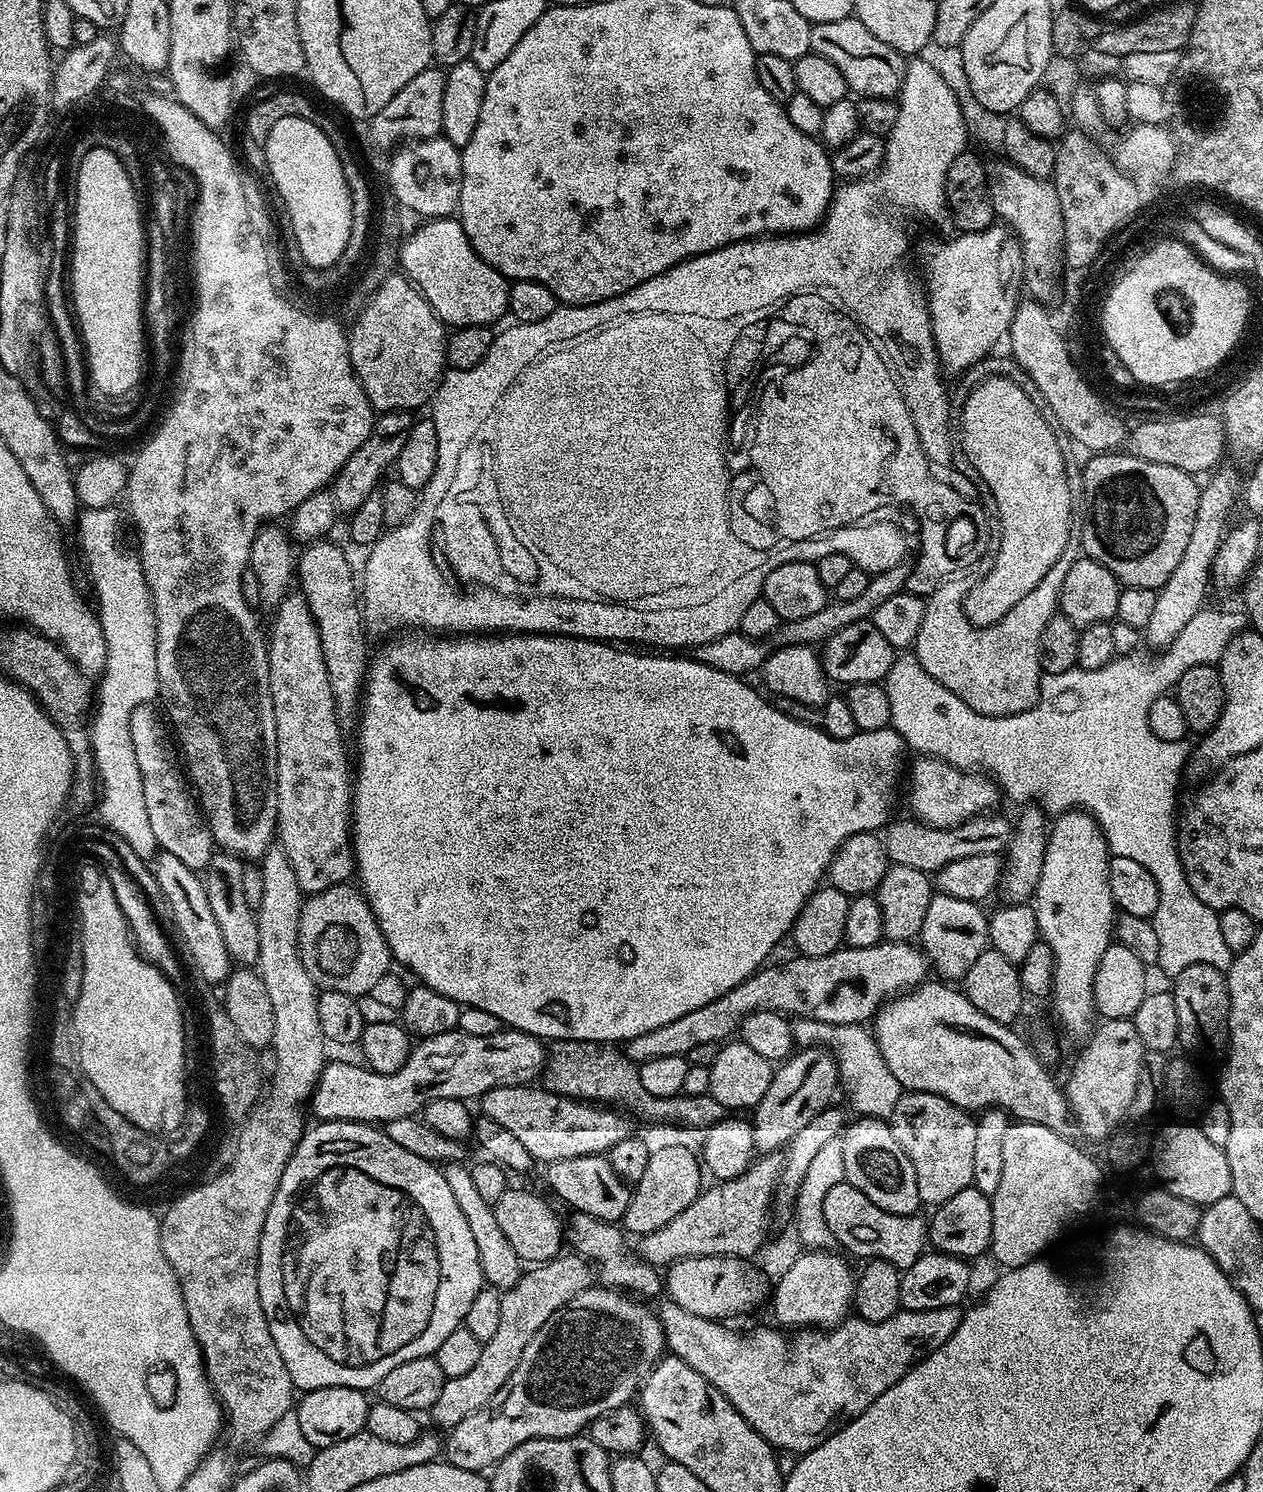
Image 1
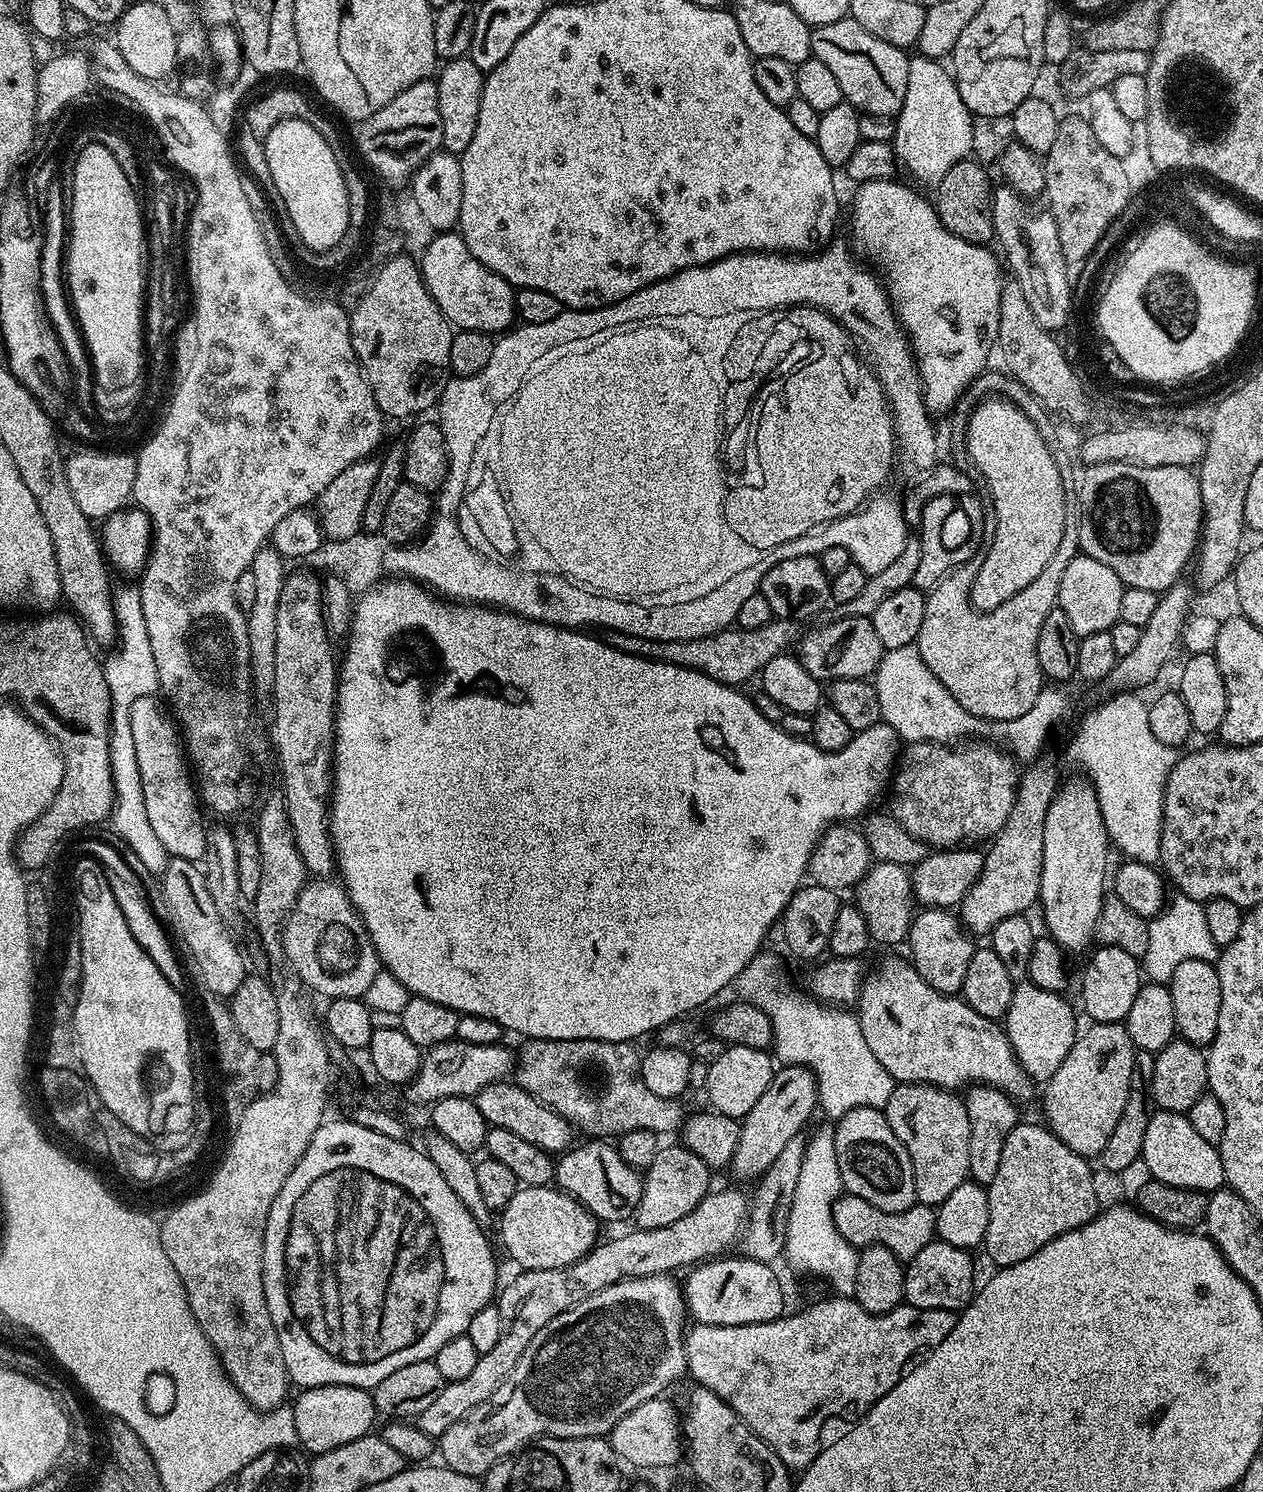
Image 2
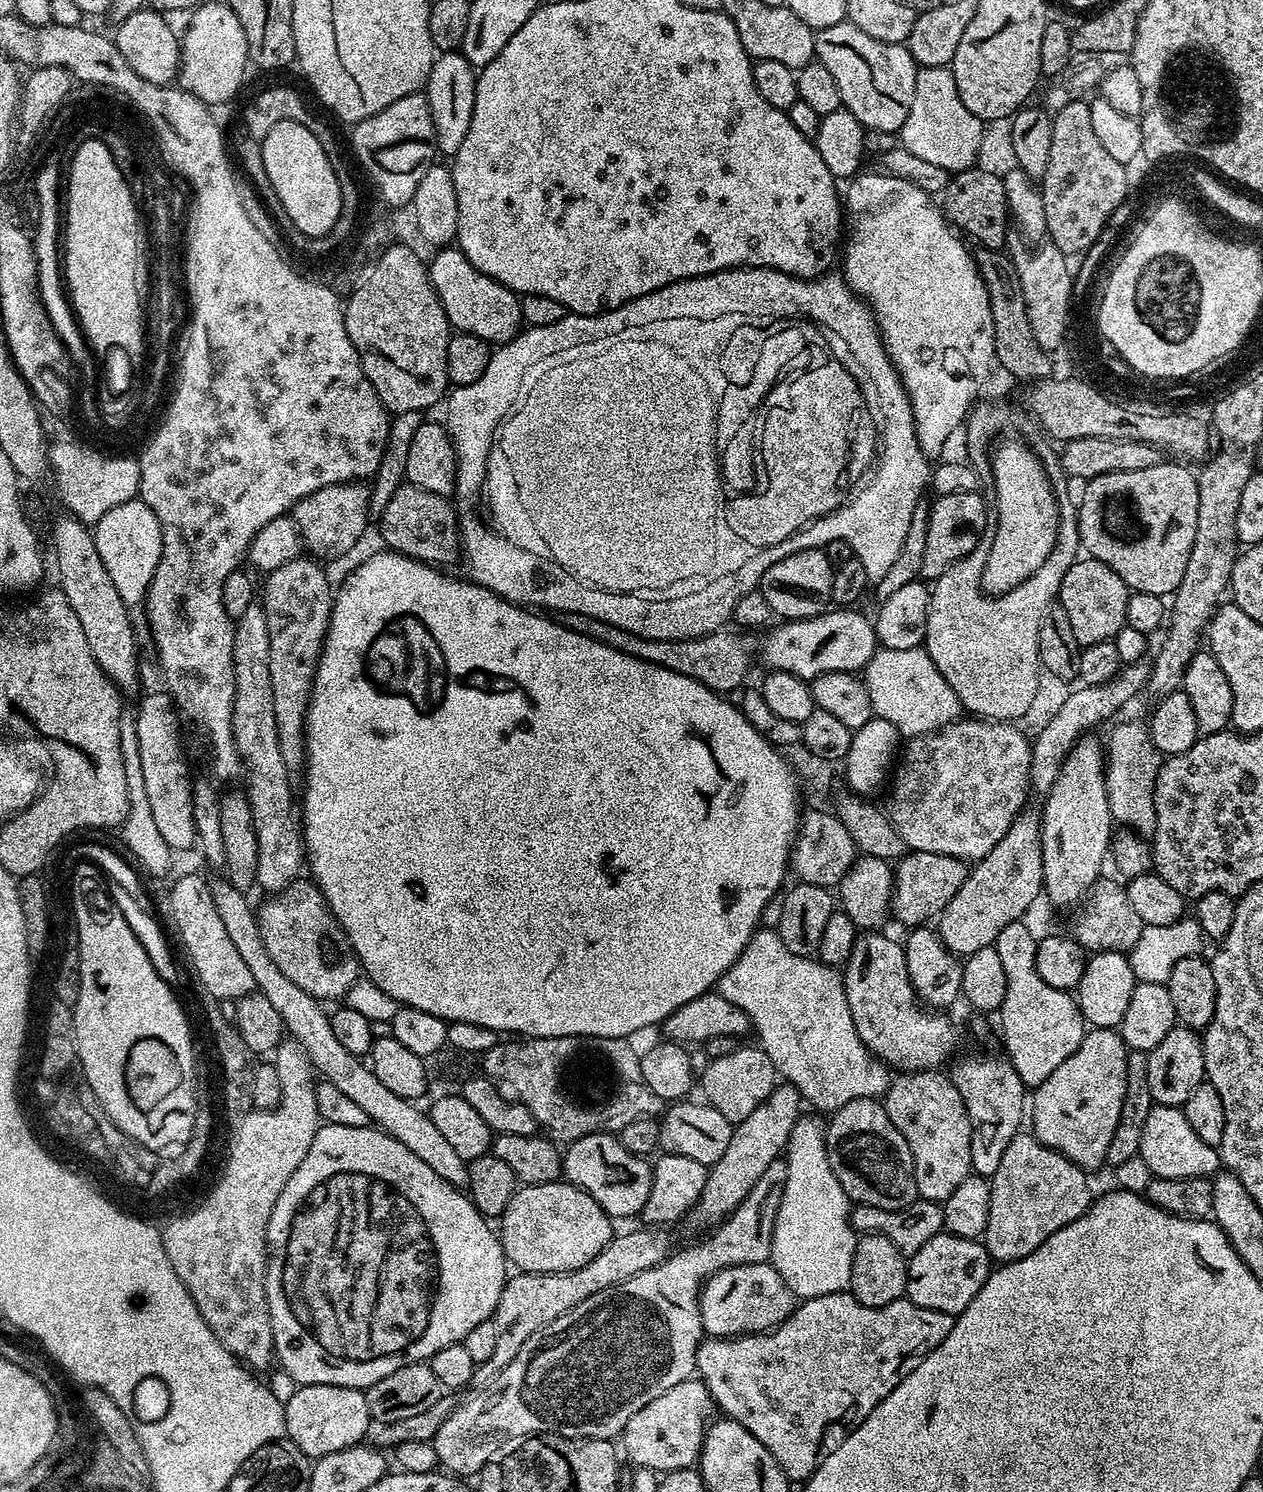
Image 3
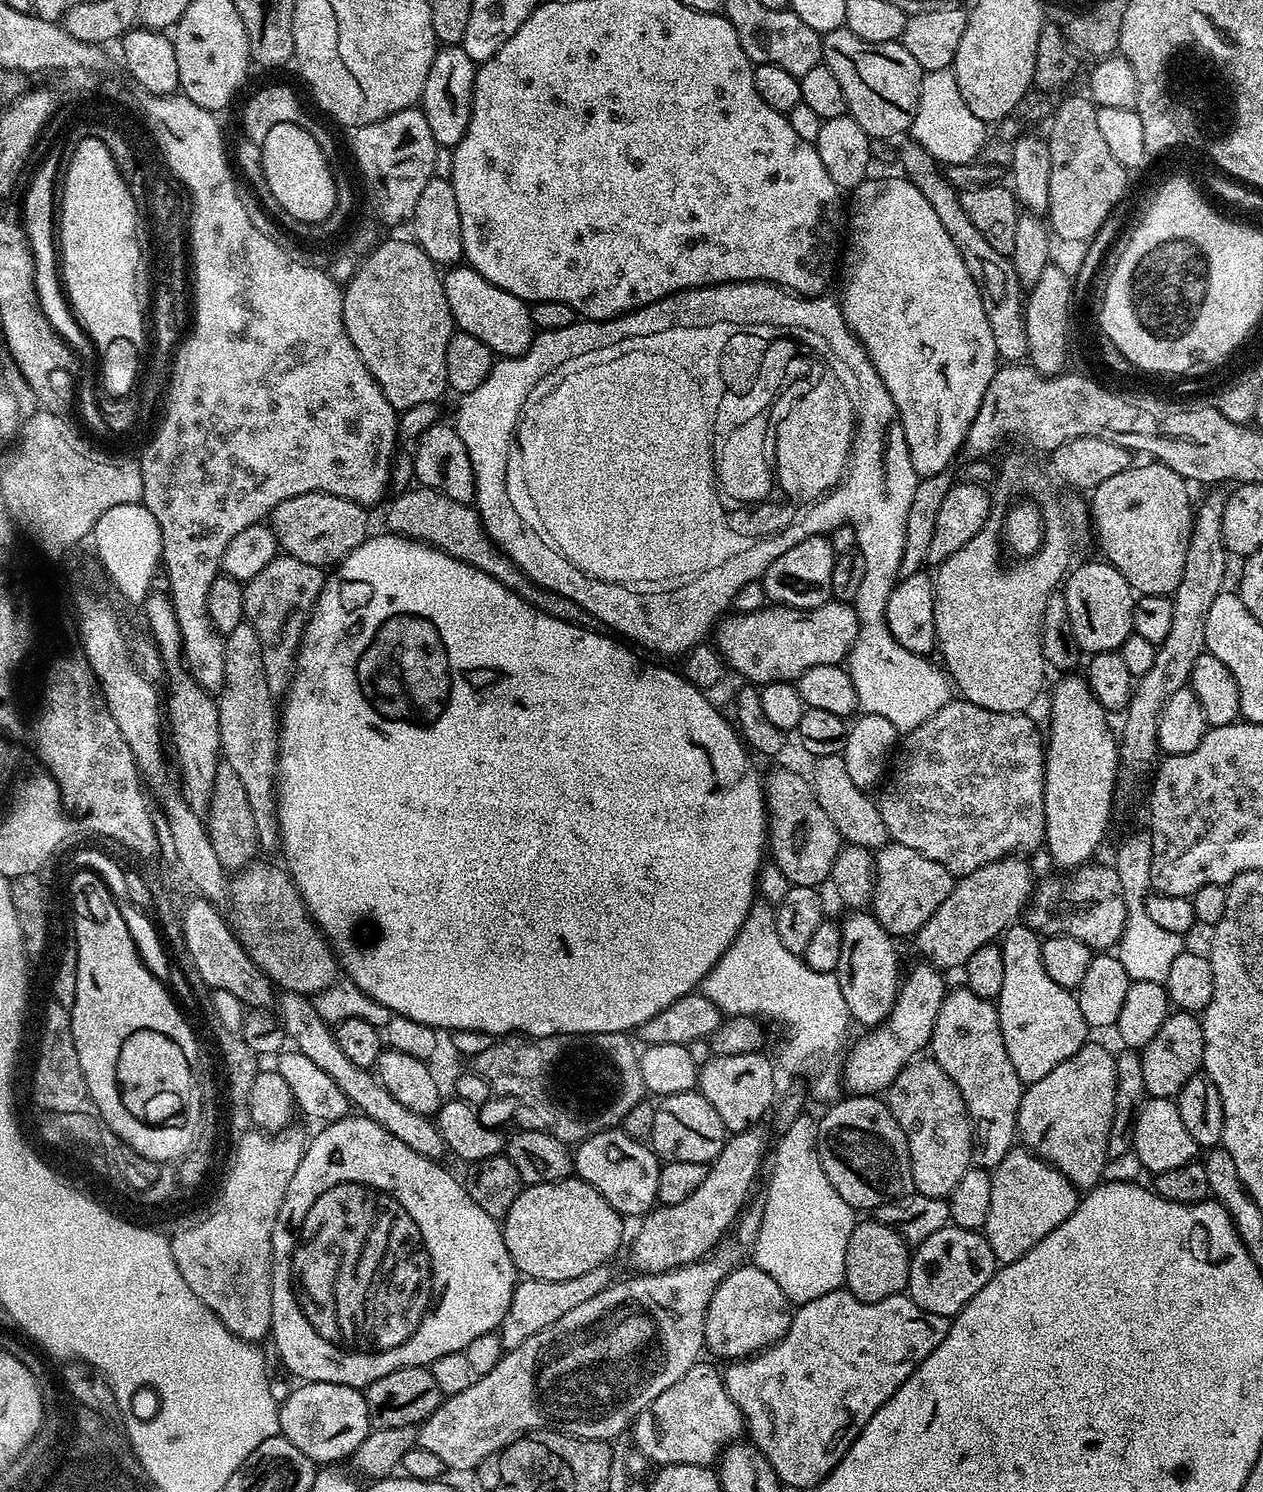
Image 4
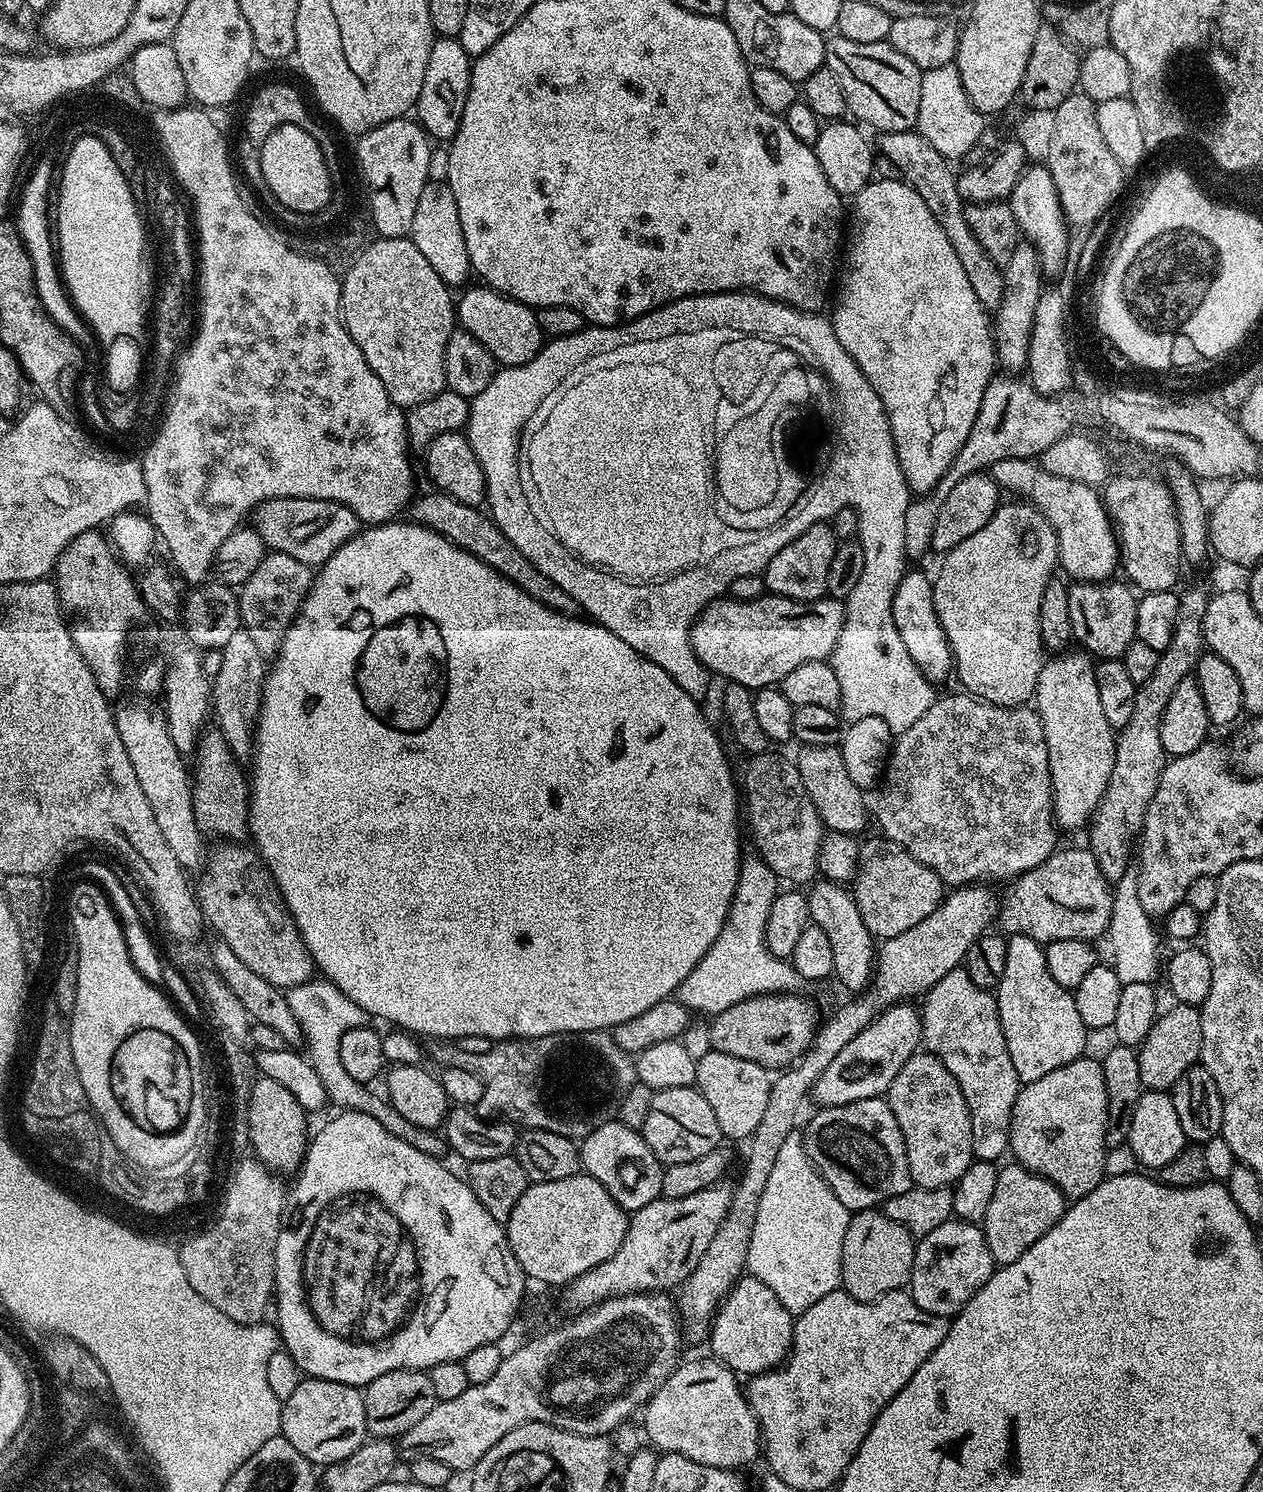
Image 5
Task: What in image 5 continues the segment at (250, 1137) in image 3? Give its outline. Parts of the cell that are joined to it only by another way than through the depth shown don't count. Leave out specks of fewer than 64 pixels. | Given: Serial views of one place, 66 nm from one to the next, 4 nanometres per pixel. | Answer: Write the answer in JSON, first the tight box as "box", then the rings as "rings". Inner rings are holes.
{"box":[178,1158,286,1324],"rings":[[[255,1158],[244,1160],[240,1165],[235,1165],[230,1179],[227,1181],[229,1189],[228,1210],[224,1212],[219,1228],[212,1235],[203,1239],[191,1237],[186,1239],[184,1245],[179,1245],[178,1251],[182,1270],[186,1270],[186,1278],[210,1306],[218,1306],[222,1314],[234,1318],[239,1324],[258,1324],[269,1315],[270,1305],[274,1300],[276,1287],[276,1267],[274,1266],[274,1250],[278,1242],[280,1221],[286,1211],[286,1184],[279,1175],[273,1174],[267,1166]]]}

